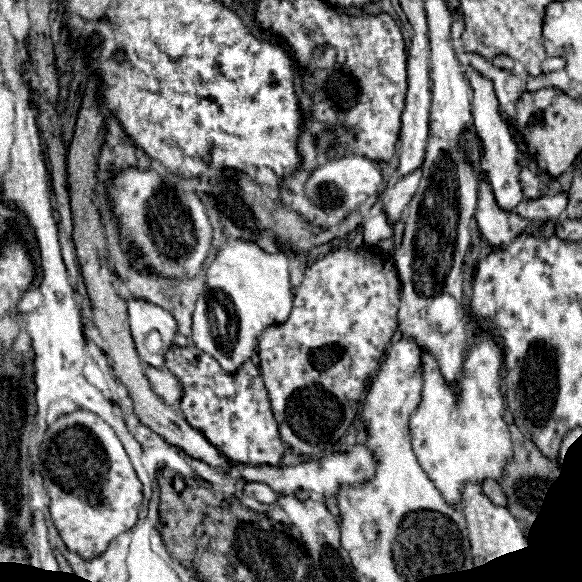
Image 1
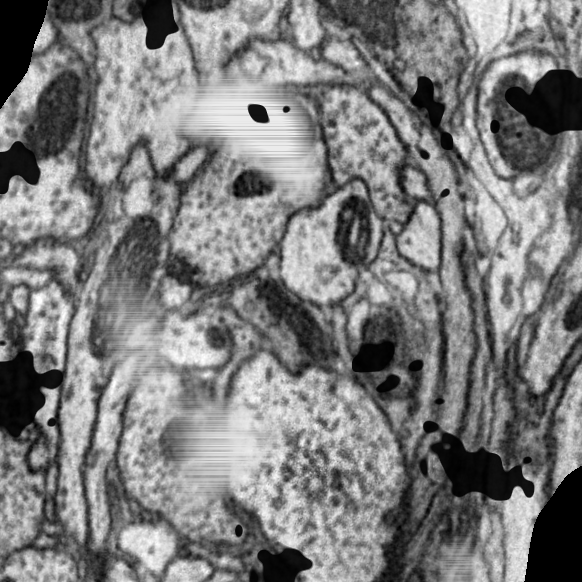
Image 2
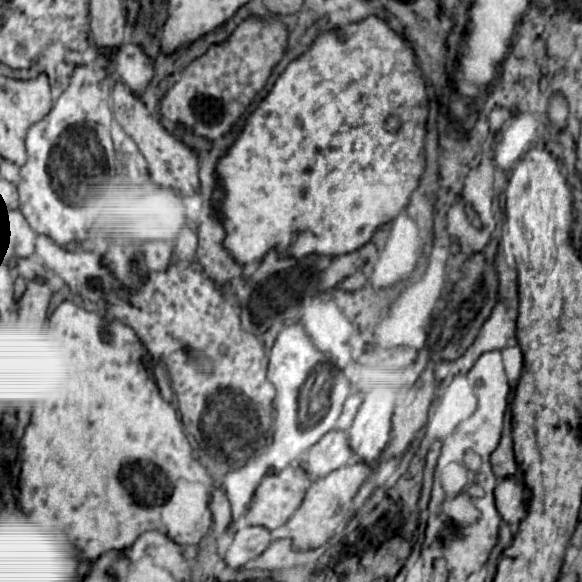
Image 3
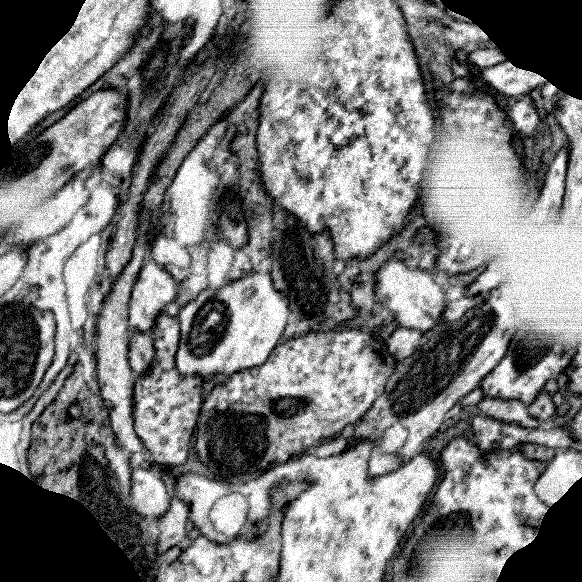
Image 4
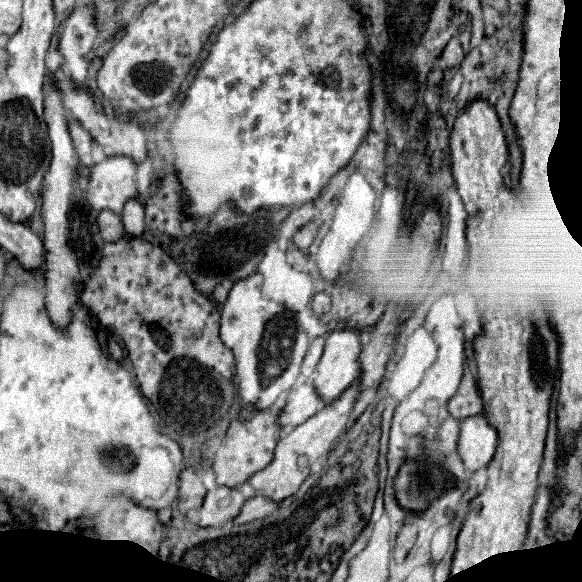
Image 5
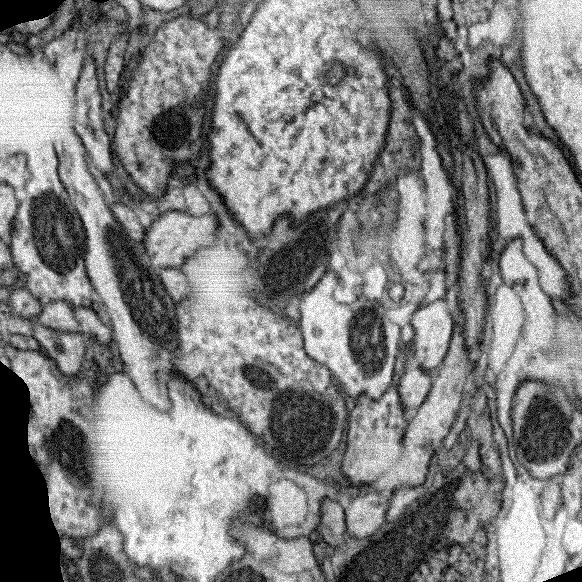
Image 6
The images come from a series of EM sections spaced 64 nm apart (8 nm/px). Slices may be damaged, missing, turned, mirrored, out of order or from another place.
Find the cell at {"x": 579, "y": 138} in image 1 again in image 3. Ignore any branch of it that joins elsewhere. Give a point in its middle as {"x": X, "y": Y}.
{"x": 12, "y": 106}

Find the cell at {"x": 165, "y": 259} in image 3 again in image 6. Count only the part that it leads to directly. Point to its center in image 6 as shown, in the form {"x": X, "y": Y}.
{"x": 176, "y": 284}

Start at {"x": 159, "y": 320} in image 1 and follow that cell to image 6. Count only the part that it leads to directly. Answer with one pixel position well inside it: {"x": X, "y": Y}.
{"x": 432, "y": 323}

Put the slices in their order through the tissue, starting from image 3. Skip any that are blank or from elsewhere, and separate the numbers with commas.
3, 5, 6, 4, 2, 1

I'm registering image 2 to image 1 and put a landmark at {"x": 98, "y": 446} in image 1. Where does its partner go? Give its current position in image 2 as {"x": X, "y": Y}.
{"x": 502, "y": 146}

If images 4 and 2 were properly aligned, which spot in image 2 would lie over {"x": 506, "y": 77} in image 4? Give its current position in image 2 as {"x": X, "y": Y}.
{"x": 185, "y": 574}

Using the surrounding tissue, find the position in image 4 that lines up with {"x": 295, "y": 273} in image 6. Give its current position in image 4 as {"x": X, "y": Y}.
{"x": 297, "y": 295}

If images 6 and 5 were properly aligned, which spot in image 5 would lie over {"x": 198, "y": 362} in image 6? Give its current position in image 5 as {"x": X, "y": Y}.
{"x": 112, "y": 308}

